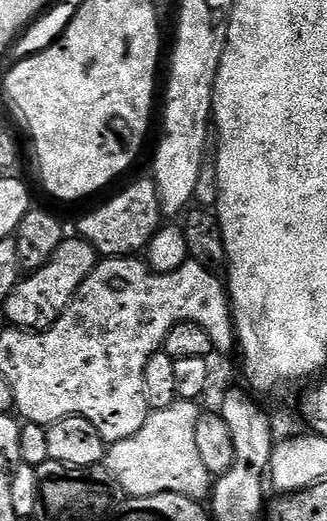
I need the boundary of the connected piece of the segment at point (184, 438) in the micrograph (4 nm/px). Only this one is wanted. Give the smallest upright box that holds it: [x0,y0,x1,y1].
[104,401,215,501]

